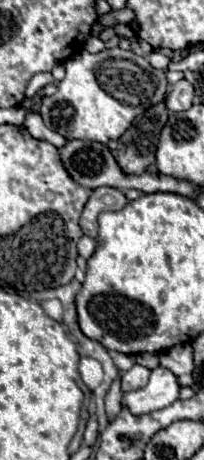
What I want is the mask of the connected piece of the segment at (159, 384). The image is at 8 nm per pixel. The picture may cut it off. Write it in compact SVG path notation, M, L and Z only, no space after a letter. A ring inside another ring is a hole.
M156 367L156 369L152 369L152 375L150 375L150 381L146 387L124 395L124 405L134 415L152 413L152 411L172 405L180 397L180 389L182 387L178 383L178 377L170 369Z

